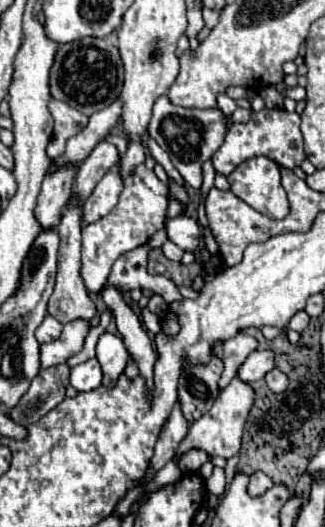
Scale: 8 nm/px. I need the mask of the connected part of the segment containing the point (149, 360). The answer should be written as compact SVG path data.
M105 287L101 291L101 297L107 303L107 307L115 313L121 339L127 351L131 353L131 357L135 359L141 377L147 379L147 389L151 389L153 387L153 365L155 365L157 355L151 347L151 339L147 331L143 329L139 317L129 309L129 305L123 301L123 295L115 287Z

